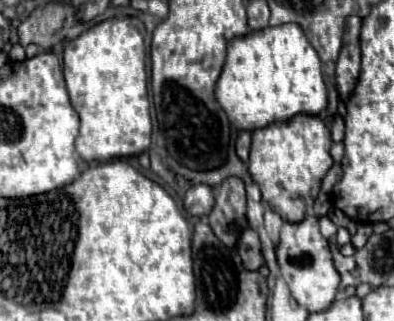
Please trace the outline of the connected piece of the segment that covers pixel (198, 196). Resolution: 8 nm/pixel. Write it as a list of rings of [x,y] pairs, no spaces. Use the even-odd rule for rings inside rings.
[[[198,184],[198,186],[190,188],[184,196],[184,208],[192,216],[202,216],[202,214],[206,216],[212,210],[212,204],[214,204],[212,188],[208,188],[204,184]]]

